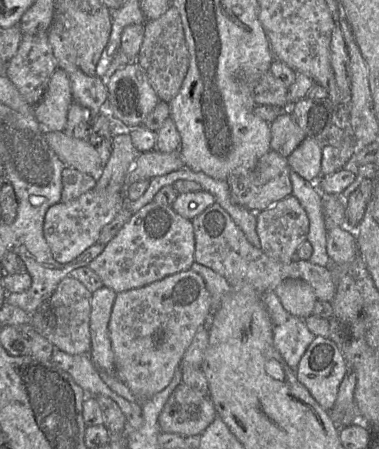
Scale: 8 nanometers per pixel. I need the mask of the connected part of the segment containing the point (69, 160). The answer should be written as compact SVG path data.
M45 131L45 140L65 167L82 173L98 175L103 168L99 154L88 142L68 137L63 131Z

